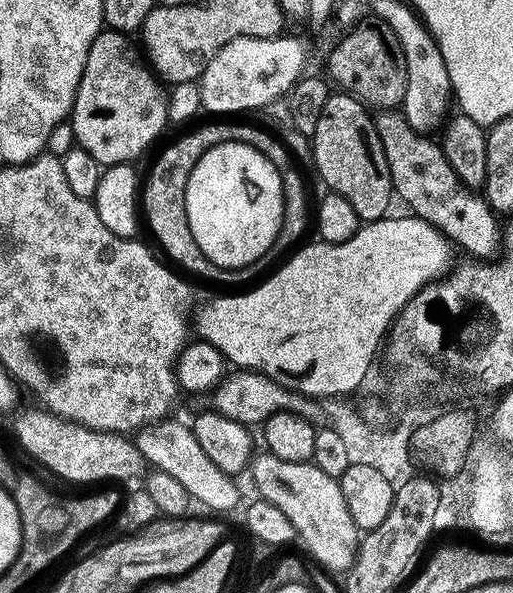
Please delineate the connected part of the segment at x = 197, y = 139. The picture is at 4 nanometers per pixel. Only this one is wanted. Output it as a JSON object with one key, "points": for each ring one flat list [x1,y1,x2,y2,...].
{"points":[[205,123,202,125,202,127,194,126,192,129,194,131,189,131,186,133,186,135,181,135,178,137,177,140,174,141,174,143,169,143,166,145,165,148,162,149,161,152,157,155,157,160,154,161,153,164,149,167,149,176,144,176,143,179,143,186,140,188,139,191,139,207,140,210,143,212,143,223,145,226,145,223,147,226,149,226,149,231,151,234,153,234,153,239,155,242,158,243,159,246,162,247,163,250,165,250,165,255,168,256,170,260,174,259,175,256,177,256,177,239,179,237,191,237,193,234,191,233,191,229,189,228,189,223,186,221,186,219,183,218,185,214,185,194,187,193,187,181,191,177,191,173,195,169,195,165,199,165,199,157,203,157,203,153,207,153,207,149,211,149,214,145,216,145,219,141,219,135,217,135,217,127,213,123]]}

